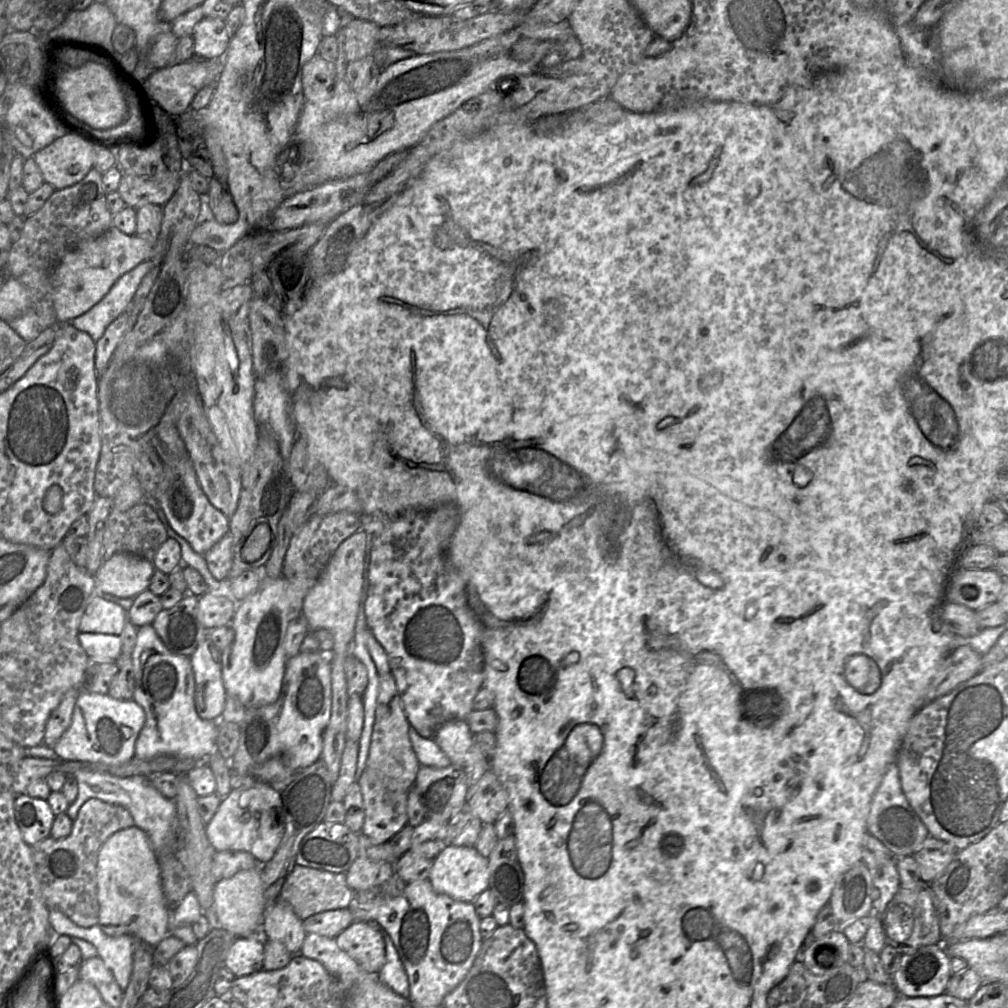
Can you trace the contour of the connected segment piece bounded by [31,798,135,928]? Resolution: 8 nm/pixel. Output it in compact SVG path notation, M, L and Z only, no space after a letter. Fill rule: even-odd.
M96 798L86 800L73 820L70 834L61 839L51 836L31 846L41 893L49 909L56 909L80 927L91 927L99 921L96 865L99 849L114 833L135 825L123 806Z

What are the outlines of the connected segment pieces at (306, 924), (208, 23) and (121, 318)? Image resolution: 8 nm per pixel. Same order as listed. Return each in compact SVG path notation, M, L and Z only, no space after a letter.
M342 908L313 914L303 920L303 927L306 933L335 938L354 921L350 909Z
M204 17L193 30L195 54L198 58L224 56L232 35L229 33L226 19L220 17Z
M128 312L120 314L106 328L103 336L96 342L95 367L98 376L105 372L115 350L128 328Z

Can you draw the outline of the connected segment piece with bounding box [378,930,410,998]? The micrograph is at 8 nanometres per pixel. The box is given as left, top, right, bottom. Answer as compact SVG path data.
M384 930L381 934L385 941L386 961L378 972L380 981L397 994L409 997L409 980L398 951L391 937Z

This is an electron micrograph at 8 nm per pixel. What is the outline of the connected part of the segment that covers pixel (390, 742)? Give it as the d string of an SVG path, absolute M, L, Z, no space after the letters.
M392 673L379 676L375 723L366 766L381 773L386 778L388 790L393 792L409 791L421 766L409 739L409 727Z

